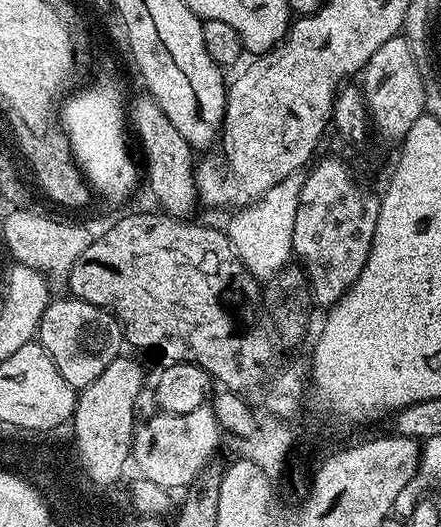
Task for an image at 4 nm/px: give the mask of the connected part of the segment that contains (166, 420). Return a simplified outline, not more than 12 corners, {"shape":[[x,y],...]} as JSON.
{"shape":[[210,405],[155,412],[131,441],[133,466],[168,492],[214,459]]}

